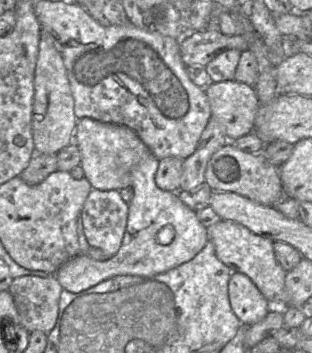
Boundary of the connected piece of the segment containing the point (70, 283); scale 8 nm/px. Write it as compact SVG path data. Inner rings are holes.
M84 117L77 120L73 142L79 148L80 165L85 172L84 177L92 188L101 191L119 191L130 187L134 194L129 202L126 231L119 251L106 261L97 261L81 253L68 260L55 274L63 289L79 293L115 276L150 277L165 273L192 260L204 248L208 242L207 228L200 223L196 212L180 201L177 192L164 191L157 187L155 174L160 160L152 154L132 129L124 125L104 123Z

